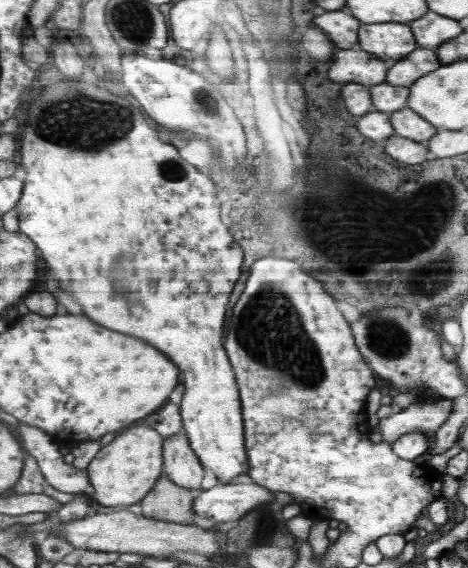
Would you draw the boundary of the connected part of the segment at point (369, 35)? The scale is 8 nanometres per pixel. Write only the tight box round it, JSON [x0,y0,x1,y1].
[356,23,418,61]

